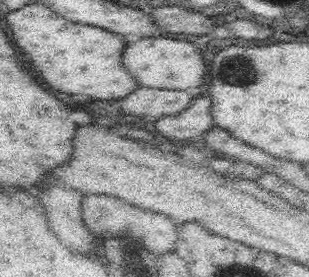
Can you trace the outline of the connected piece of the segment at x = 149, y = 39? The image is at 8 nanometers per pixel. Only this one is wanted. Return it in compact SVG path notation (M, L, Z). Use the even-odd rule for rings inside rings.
M143 36L127 43L121 57L122 66L143 88L186 90L203 83L207 61L202 59L199 48L187 41L167 39L163 36Z

